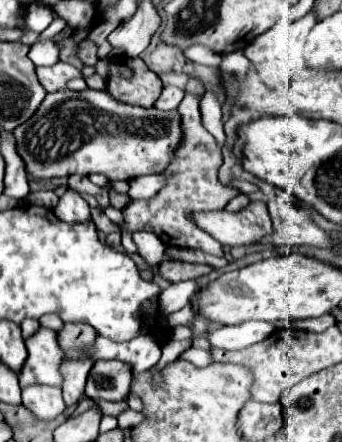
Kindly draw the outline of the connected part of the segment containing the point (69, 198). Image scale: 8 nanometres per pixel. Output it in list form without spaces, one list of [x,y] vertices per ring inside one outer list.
[[[68,189],[66,195],[60,197],[60,203],[54,207],[54,213],[60,221],[66,221],[66,223],[88,223],[88,221],[92,221],[88,203],[74,189]]]

